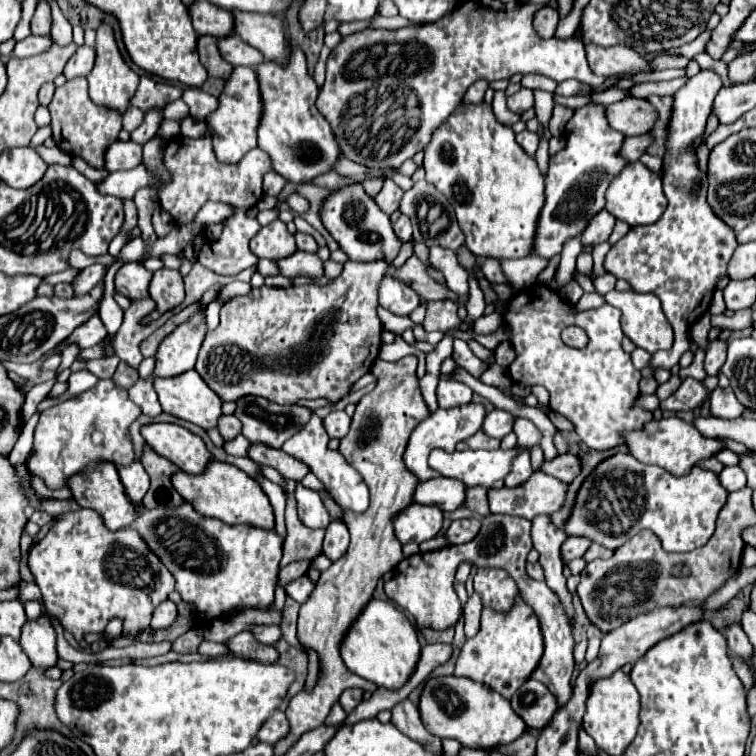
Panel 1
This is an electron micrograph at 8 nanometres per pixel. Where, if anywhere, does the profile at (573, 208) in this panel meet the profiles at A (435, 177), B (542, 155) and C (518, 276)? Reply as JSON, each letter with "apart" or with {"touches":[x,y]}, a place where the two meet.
{"A":{"touches":[539,216]},"B":{"touches":[547,167]},"C":{"touches":[541,256]}}

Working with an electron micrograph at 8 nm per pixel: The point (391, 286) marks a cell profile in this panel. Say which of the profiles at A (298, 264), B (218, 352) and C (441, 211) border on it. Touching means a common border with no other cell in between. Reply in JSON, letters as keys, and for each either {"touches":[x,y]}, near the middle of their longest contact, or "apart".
{"A":"apart","B":{"touches":[377,289]},"C":"apart"}

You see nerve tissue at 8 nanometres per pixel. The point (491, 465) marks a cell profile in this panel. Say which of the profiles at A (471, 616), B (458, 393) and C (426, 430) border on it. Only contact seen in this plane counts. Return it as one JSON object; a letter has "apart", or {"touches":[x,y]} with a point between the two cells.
{"A":"apart","B":"apart","C":{"touches":[431,453]}}

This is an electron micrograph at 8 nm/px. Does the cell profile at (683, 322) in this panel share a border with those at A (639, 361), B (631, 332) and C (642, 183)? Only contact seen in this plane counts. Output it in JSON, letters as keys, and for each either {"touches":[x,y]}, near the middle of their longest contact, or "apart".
{"A":{"touches":[649,363]},"B":{"touches":[664,315]},"C":{"touches":[664,210]}}

